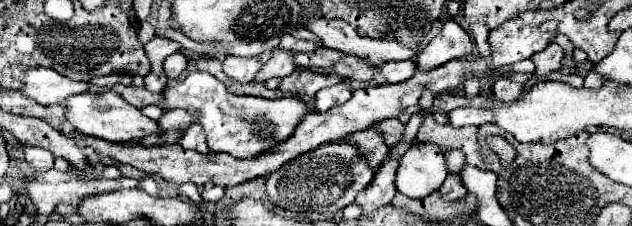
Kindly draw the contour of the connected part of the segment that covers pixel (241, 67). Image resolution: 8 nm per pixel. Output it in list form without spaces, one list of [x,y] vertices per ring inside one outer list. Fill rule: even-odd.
[[[227,57],[223,61],[223,71],[225,75],[229,75],[231,79],[239,81],[239,83],[251,83],[255,79],[255,75],[261,69],[261,59],[259,57],[251,57],[251,59],[241,59],[241,57]]]

